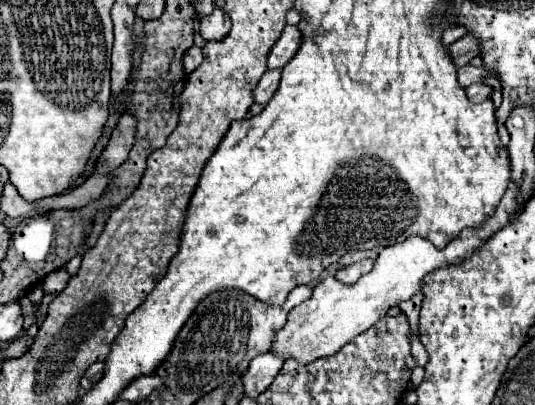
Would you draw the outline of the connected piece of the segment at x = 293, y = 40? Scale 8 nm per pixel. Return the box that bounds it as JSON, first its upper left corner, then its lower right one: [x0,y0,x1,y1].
[268,25,302,69]

